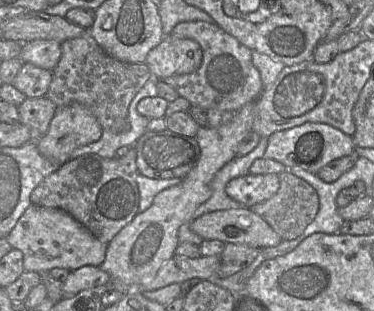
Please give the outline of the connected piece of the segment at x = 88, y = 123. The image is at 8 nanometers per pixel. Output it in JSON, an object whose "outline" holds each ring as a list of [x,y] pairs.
{"outline":[[[73,102],[67,106],[56,107],[48,131],[36,141],[36,144],[39,152],[59,167],[71,159],[71,154],[74,150],[81,146],[98,141],[101,138],[101,135],[102,127],[91,111],[82,104]]]}

